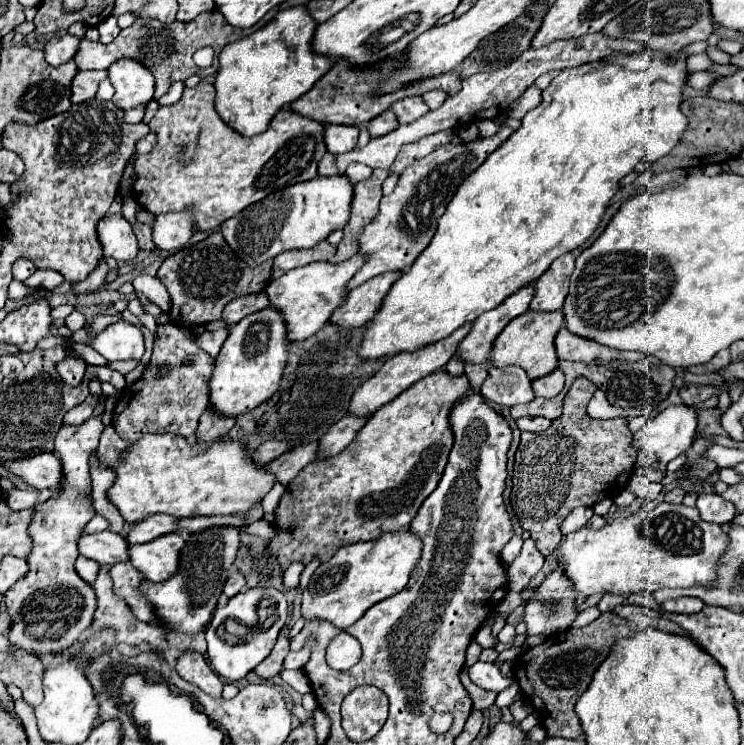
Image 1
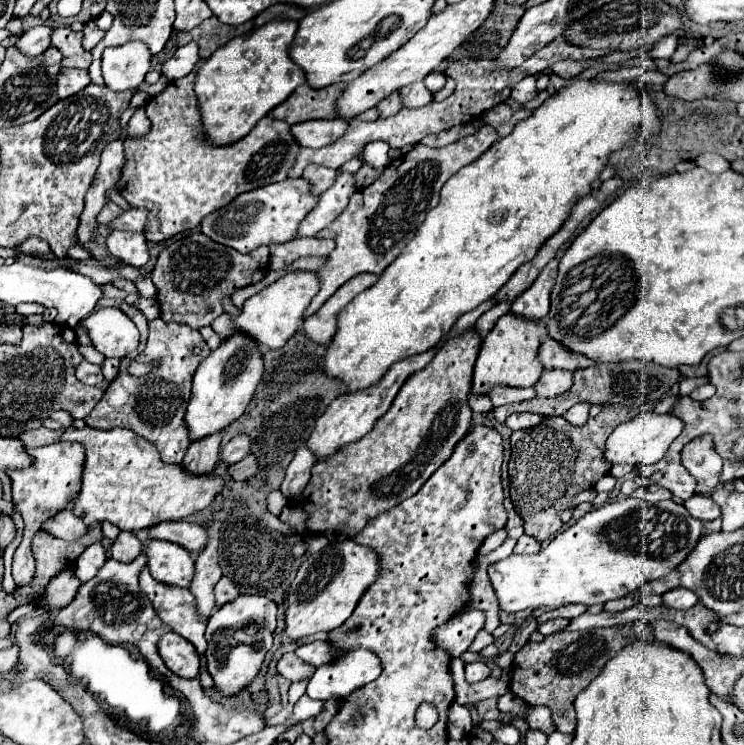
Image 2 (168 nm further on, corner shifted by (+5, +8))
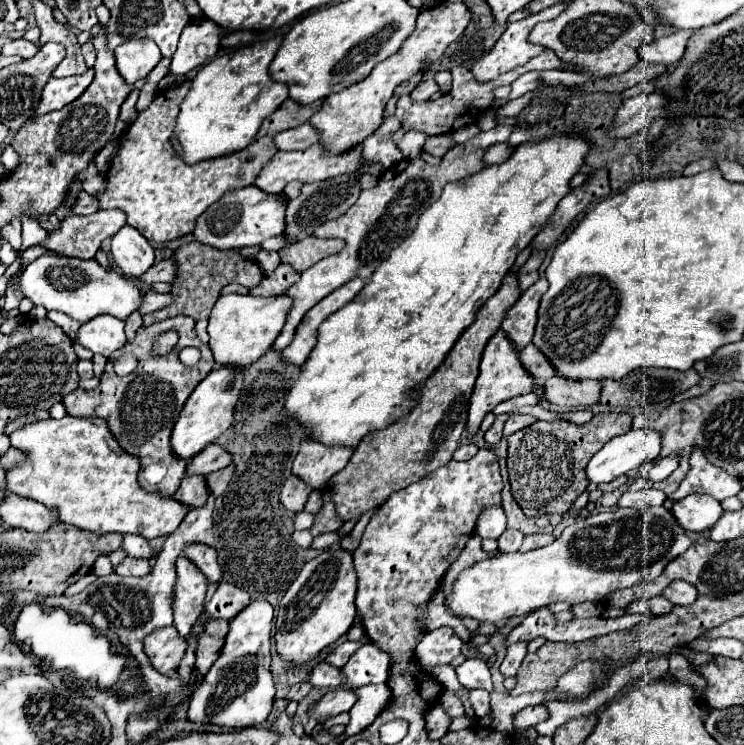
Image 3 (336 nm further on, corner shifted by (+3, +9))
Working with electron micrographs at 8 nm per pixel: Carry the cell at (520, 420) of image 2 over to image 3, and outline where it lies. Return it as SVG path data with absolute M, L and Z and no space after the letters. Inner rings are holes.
M522 414L510 416L510 418L506 420L506 424L504 424L504 436L510 436L510 434L514 434L514 432L518 432L518 430L534 424L534 422L536 422L534 416L522 416Z

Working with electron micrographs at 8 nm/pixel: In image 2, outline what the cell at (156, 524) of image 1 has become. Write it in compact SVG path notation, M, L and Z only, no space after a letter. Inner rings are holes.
M170 521L170 523L158 523L148 529L150 539L162 539L170 543L178 543L186 547L188 551L194 551L198 555L206 545L206 533L200 525L190 521Z

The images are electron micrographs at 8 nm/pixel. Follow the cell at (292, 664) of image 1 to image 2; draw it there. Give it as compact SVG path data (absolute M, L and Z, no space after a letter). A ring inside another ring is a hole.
M314 641L314 643L308 643L308 645L300 645L294 653L302 661L306 661L314 667L320 667L320 665L326 665L326 663L332 661L332 649L324 641Z

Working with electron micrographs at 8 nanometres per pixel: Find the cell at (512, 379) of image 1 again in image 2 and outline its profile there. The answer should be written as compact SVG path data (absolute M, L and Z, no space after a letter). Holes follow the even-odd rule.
M492 387L488 395L490 395L494 407L514 403L514 401L526 401L526 399L536 397L532 387L520 387L520 389L518 387Z

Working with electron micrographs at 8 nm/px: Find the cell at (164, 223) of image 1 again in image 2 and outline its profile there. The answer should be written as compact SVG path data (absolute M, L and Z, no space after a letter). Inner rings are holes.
M144 207L142 209L128 209L122 217L114 219L110 223L110 229L126 229L126 231L134 231L134 233L144 233L148 215L150 213Z

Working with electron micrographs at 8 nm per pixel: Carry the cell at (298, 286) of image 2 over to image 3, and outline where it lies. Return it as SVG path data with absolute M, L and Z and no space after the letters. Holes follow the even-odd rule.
M224 294L212 308L208 320L208 334L210 334L210 350L218 366L238 366L246 368L256 362L262 354L266 354L276 336L280 334L288 306L292 306L290 298L274 296L274 298L256 298L256 296L240 296L240 294Z

